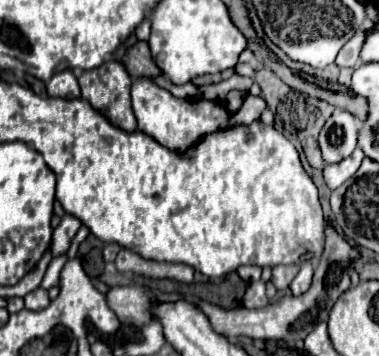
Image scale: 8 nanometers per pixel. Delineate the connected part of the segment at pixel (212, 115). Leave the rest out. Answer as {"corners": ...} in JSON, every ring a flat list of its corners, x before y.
{"corners":[[138,78,132,84,132,106,138,120,138,130,152,136,158,144,166,146,168,150,176,154,184,154,186,150,194,148,204,136,214,134,218,130,236,128,236,126,250,126,252,122,260,120,260,114,266,110,266,102,262,96,248,94,244,98,244,104,236,112,228,112,222,102,216,100,180,100,172,96,168,90,152,84,150,78]]}

